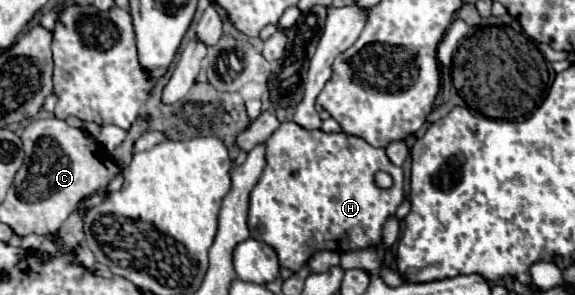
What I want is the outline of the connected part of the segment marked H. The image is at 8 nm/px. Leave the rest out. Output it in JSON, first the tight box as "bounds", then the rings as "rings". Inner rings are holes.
{"bounds":[248,122,404,272],"rings":[[[282,122],[280,128],[266,142],[266,168],[260,182],[250,194],[248,226],[254,240],[266,242],[278,254],[280,266],[298,272],[314,252],[324,248],[346,252],[362,250],[382,240],[384,222],[394,216],[396,208],[404,202],[404,170],[390,164],[384,148],[374,148],[358,136],[348,136],[344,132],[326,134],[322,130],[304,130],[294,122]],[[384,170],[392,174],[394,184],[382,190],[374,184],[374,174]]]}

